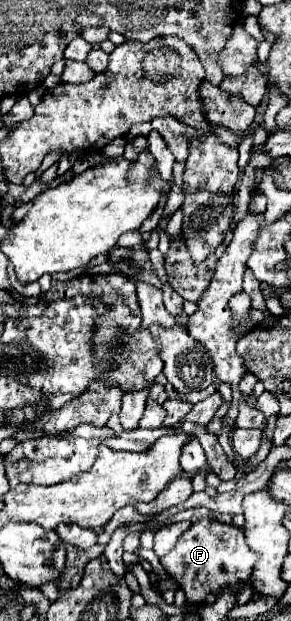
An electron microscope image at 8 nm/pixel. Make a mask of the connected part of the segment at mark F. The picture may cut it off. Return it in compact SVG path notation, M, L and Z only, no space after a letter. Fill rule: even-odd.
M210 518L194 522L178 538L172 552L160 558L168 576L184 588L186 604L204 604L208 594L218 596L226 588L236 594L244 586L250 586L250 570L254 568L256 560L258 556L248 548L242 530Z

